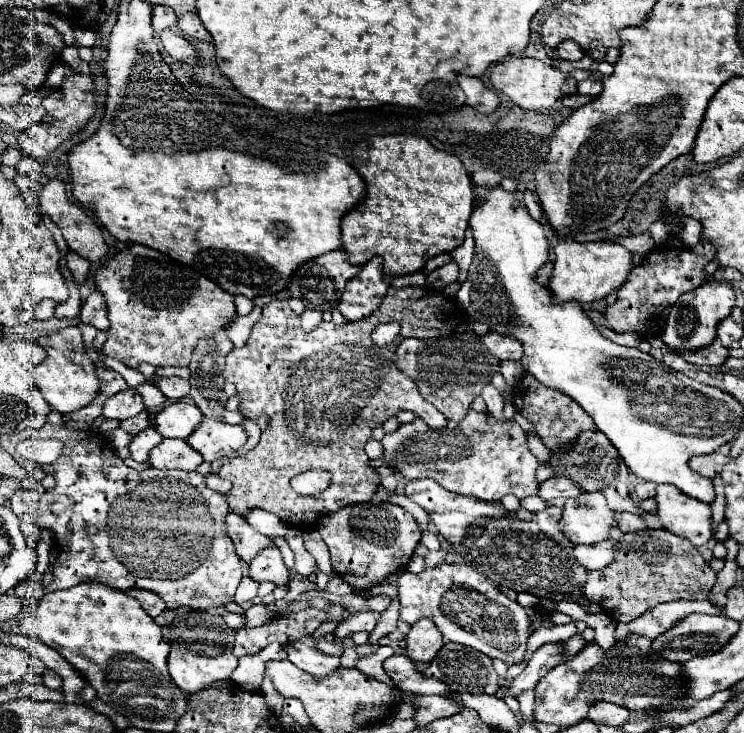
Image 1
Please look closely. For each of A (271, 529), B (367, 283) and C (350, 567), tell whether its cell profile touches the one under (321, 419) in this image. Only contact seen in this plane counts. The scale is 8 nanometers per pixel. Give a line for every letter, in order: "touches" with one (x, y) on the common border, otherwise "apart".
A: touches (265, 510)
B: touches (375, 310)
C: touches (343, 506)

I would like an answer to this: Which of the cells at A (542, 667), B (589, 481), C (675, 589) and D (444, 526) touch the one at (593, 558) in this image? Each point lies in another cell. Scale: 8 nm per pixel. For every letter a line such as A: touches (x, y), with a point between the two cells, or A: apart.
A: apart
B: apart
C: touches (609, 562)
D: touches (576, 559)

